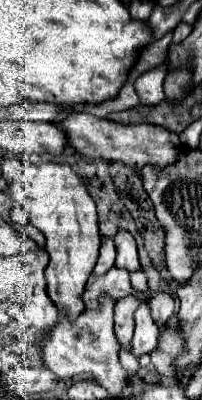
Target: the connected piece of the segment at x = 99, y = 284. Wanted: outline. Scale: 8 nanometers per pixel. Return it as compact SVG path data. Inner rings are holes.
M111 268L103 276L97 274L89 276L81 300L85 304L85 310L93 310L99 308L99 296L109 296L117 300L119 296L127 296L127 294L137 294L129 284L129 272L121 268Z

